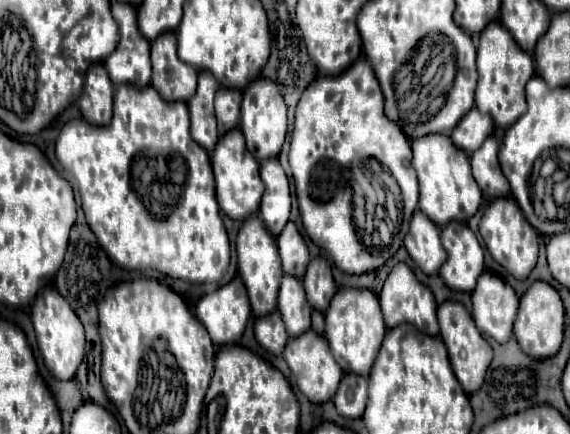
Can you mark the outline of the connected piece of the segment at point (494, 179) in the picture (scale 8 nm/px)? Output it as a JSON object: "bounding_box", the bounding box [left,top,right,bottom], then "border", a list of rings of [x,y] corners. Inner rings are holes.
{"bounding_box":[470,135,510,199],"border":[[[490,135],[482,143],[482,147],[470,155],[472,175],[488,199],[510,195],[510,185],[498,161],[498,149],[500,149],[500,139],[496,135]]]}

